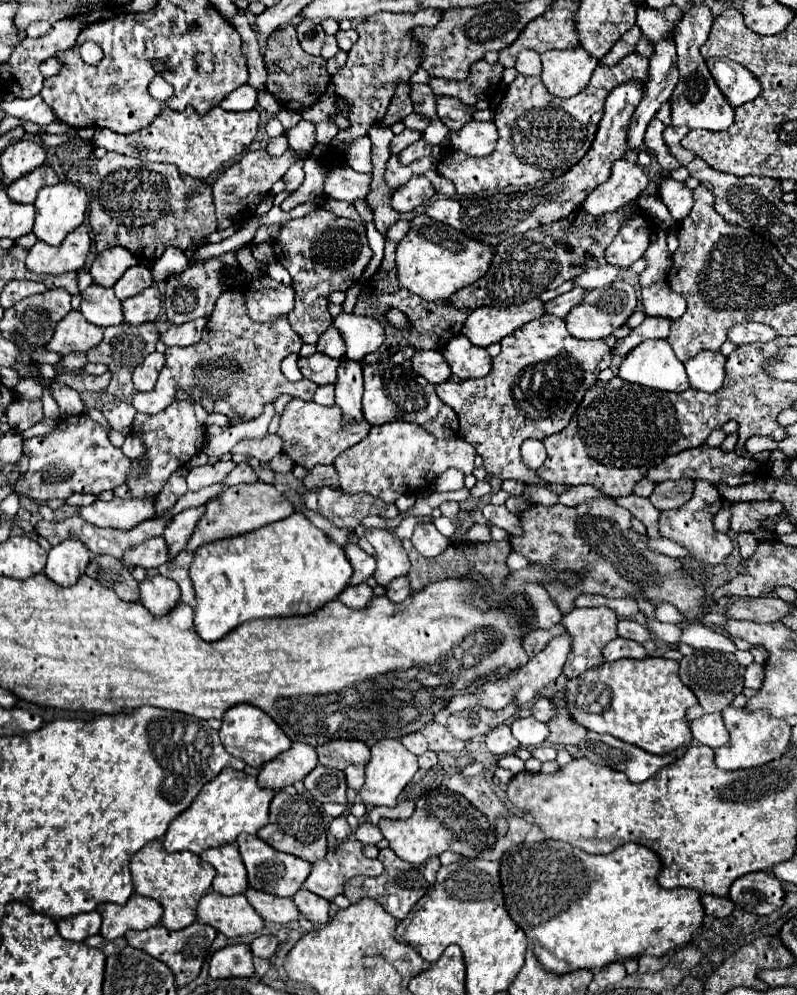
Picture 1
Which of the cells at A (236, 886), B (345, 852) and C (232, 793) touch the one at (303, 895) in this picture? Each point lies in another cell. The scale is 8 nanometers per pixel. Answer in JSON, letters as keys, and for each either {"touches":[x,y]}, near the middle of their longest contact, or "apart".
{"A":"apart","B":{"touches":[315,893]},"C":"apart"}

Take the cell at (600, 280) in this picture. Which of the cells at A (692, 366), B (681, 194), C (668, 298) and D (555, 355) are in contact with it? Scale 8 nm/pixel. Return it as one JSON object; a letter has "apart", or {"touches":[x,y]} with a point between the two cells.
{"A":"apart","B":"apart","C":"apart","D":"apart"}

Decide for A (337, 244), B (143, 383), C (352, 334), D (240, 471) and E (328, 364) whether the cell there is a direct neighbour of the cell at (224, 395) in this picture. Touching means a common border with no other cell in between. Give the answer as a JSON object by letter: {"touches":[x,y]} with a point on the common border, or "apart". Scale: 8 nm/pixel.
{"A":{"touches":[294,329]},"B":{"touches":[157,377]},"C":"apart","D":"apart","E":{"touches":[311,380]}}

